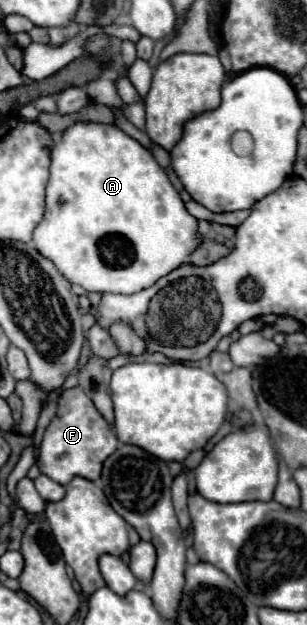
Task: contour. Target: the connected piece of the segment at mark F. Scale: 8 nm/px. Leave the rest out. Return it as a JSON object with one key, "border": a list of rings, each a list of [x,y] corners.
{"border":[[[71,387],[65,389],[57,403],[57,415],[51,419],[45,429],[43,443],[39,449],[39,469],[59,485],[67,485],[73,477],[83,477],[97,481],[103,461],[117,449],[117,437],[95,409],[93,401],[83,393],[83,389]]]}

